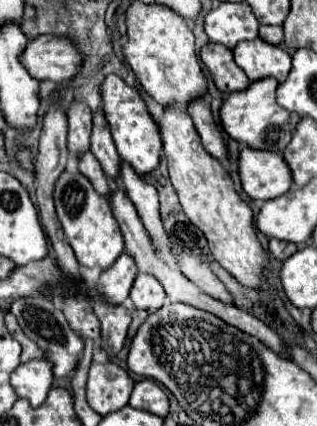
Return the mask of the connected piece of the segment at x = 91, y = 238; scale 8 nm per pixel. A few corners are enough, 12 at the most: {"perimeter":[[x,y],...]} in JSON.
{"perimeter":[[64,171],[54,205],[84,267],[124,251],[110,203],[80,171]]}

